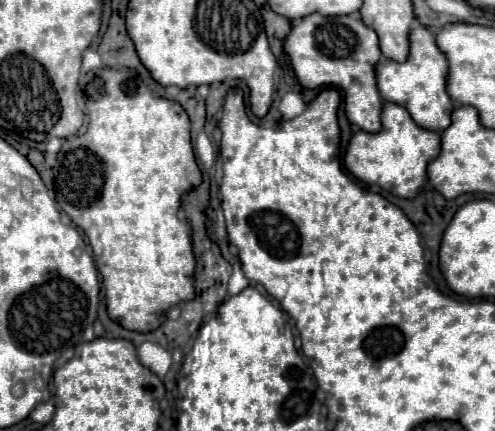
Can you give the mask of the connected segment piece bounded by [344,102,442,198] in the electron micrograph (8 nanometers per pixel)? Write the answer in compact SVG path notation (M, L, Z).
M388 102L382 110L382 130L376 134L356 132L346 150L346 168L366 184L376 184L400 198L414 198L426 184L426 166L440 154L440 132L418 126L408 110Z

